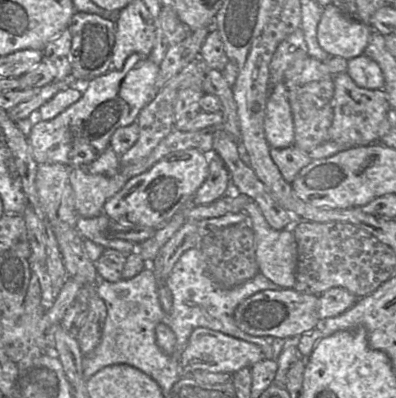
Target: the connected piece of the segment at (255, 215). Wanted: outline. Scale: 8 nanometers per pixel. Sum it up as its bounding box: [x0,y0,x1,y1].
[242,200,297,289]

